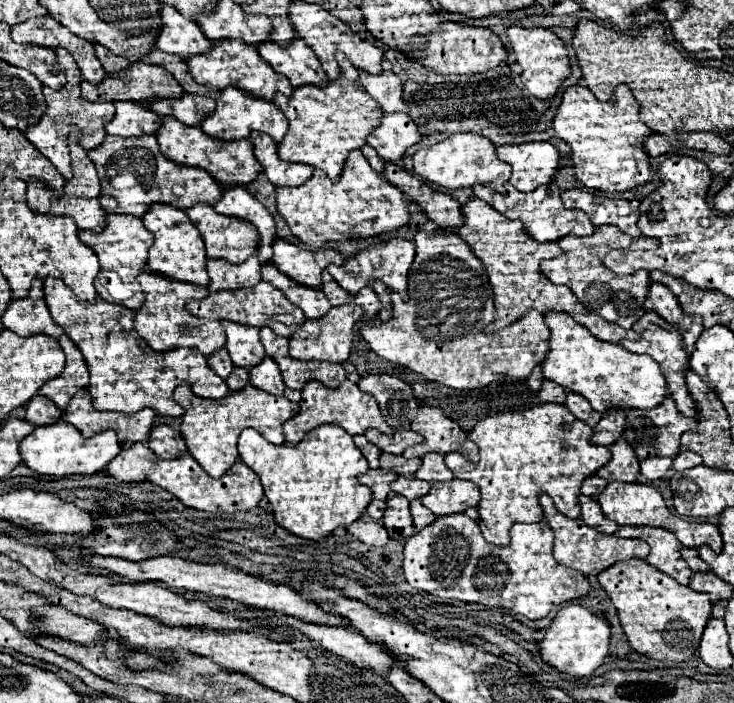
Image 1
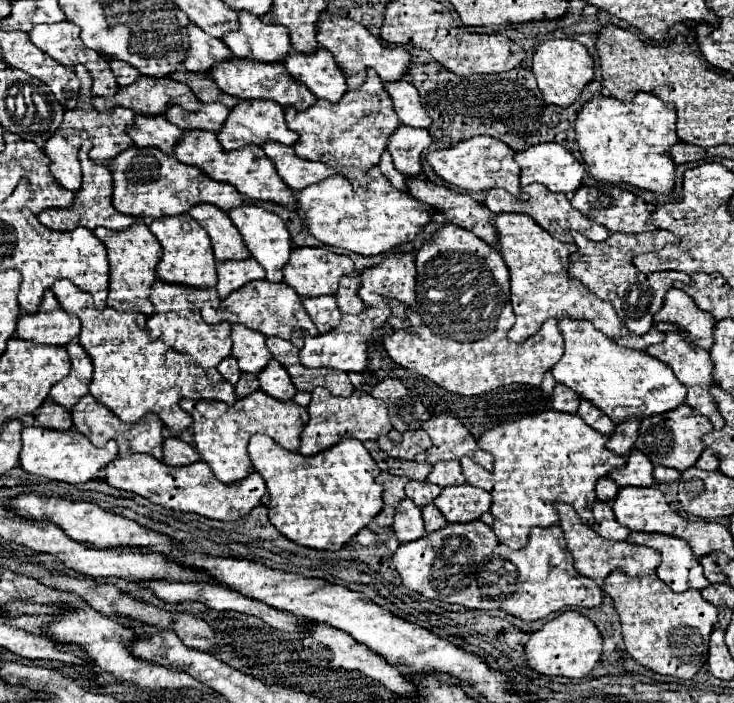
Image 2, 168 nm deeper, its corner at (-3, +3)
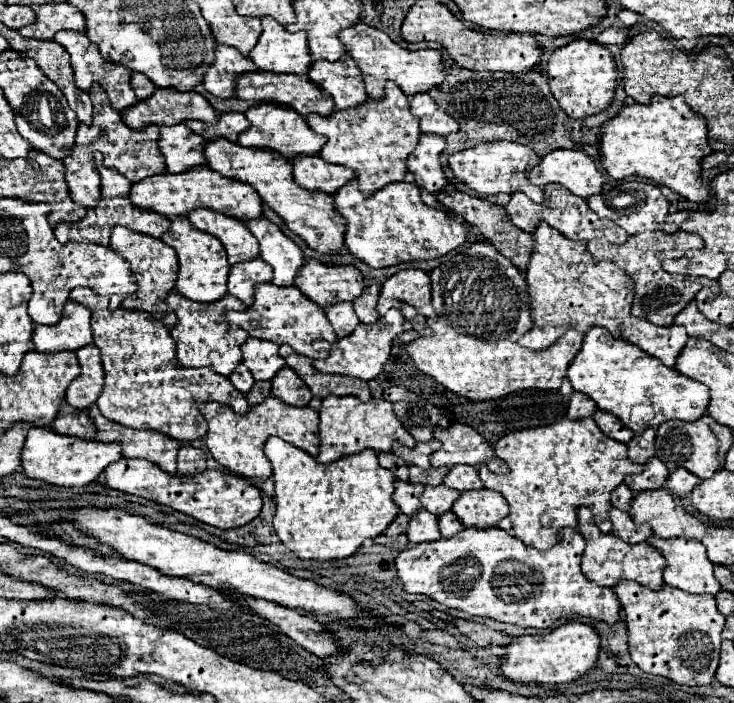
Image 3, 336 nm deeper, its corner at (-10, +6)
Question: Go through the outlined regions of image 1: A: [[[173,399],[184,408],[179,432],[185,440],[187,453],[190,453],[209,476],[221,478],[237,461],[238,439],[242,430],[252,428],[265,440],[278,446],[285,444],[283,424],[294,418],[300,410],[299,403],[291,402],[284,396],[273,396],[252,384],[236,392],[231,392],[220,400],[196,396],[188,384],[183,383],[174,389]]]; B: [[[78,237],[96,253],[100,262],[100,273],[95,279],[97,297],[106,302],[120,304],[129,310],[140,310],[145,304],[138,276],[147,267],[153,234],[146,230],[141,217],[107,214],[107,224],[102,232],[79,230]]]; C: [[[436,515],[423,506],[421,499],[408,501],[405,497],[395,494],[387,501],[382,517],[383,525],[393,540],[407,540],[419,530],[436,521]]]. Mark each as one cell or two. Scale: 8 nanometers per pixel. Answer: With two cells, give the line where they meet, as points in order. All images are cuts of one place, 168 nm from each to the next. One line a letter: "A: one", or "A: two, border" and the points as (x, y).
A: one
B: one
C: two, border (410, 501), (410, 517), (417, 530)

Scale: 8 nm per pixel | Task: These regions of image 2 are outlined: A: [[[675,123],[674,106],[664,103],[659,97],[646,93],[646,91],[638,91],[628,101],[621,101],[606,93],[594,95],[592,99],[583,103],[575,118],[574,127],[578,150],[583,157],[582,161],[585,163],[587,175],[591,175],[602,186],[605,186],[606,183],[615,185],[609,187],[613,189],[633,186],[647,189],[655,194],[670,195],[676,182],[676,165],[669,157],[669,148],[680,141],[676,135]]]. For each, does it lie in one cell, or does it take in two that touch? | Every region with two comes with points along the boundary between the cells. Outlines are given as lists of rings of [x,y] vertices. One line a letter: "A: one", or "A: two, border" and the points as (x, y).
A: one

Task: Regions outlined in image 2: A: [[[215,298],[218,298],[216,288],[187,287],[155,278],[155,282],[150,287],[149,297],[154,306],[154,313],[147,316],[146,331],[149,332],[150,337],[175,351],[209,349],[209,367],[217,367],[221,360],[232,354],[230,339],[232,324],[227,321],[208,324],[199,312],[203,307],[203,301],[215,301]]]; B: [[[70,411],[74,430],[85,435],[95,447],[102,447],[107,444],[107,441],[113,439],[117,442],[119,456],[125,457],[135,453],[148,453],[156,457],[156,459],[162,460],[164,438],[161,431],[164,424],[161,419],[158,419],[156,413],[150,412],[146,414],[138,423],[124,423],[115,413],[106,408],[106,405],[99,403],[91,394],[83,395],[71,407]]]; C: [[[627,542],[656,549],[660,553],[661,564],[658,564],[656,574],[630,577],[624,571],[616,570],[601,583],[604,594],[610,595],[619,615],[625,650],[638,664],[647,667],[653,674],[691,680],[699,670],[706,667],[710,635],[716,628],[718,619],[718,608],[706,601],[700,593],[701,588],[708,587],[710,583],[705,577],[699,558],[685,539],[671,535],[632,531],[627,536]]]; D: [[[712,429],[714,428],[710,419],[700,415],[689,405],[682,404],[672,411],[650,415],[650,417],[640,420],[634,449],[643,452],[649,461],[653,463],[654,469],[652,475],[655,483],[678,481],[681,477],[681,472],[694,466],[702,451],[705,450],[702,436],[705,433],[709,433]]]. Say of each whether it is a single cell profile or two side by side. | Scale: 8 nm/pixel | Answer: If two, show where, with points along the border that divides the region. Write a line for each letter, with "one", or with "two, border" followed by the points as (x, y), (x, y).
A: one
B: one
C: two, border (656, 573), (659, 578), (676, 592), (683, 592), (691, 588), (699, 591)
D: two, border (654, 466), (669, 466), (680, 472)

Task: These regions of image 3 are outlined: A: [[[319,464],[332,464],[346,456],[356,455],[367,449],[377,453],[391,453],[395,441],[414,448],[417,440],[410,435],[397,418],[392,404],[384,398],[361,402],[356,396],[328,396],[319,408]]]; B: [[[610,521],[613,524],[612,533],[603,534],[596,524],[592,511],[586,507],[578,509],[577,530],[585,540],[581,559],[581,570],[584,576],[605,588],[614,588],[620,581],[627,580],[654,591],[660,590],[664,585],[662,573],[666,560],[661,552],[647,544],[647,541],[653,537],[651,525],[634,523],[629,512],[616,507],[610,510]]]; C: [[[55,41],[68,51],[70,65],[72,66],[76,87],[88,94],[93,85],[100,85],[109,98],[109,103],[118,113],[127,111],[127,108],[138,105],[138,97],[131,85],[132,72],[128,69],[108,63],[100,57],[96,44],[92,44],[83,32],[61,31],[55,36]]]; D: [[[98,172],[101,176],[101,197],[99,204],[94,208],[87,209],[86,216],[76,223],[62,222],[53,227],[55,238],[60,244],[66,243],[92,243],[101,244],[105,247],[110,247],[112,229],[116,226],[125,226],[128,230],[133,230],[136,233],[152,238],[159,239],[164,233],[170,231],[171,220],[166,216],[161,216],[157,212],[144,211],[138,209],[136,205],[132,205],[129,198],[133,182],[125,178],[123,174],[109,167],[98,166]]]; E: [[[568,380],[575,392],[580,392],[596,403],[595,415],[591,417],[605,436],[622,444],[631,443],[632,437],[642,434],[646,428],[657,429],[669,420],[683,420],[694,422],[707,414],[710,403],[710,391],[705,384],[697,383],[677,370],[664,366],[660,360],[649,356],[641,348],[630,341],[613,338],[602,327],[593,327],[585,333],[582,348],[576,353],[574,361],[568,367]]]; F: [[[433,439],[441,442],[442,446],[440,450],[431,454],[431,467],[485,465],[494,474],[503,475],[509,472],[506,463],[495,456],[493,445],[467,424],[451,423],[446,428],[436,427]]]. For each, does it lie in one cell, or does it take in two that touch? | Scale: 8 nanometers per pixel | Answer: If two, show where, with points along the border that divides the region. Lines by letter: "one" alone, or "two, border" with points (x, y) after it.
A: one
B: two, border (611, 533), (630, 543), (646, 542)
C: one
D: one
E: two, border (598, 409), (615, 415), (634, 435)
F: one

